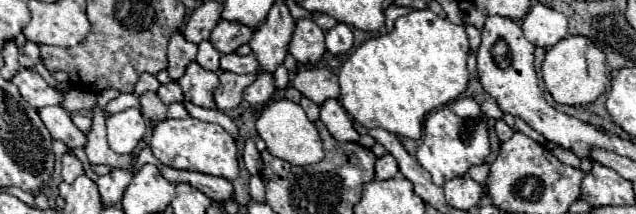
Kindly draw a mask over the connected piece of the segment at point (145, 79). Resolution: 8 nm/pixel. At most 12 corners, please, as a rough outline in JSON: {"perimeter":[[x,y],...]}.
{"perimeter":[[142,74],[134,94],[158,92],[160,82],[152,74]]}

